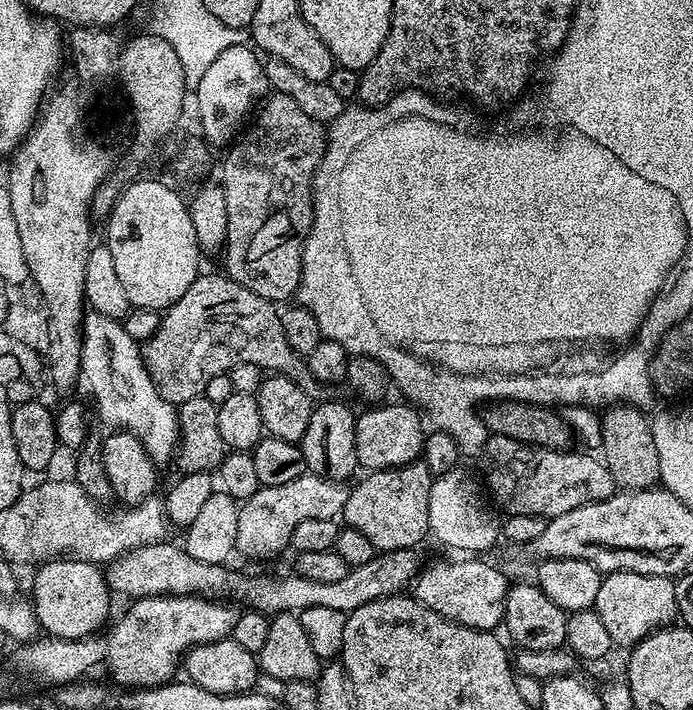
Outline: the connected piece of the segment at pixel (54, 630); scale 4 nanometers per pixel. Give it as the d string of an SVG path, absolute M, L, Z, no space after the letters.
M57 558L44 561L35 572L30 599L36 610L36 621L49 637L73 640L93 636L103 629L100 627L104 623L109 623L108 607L114 601L114 596L97 565L88 560Z

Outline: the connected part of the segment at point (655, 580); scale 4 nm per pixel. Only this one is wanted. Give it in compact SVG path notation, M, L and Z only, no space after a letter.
M610 572L598 586L596 613L606 625L613 645L631 649L646 639L651 632L669 627L677 619L676 582L671 576L634 574L633 572Z

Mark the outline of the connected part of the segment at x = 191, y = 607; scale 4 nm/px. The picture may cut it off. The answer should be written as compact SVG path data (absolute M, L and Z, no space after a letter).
M141 596L139 598L133 599L131 601L132 604L128 609L125 610L124 613L120 616L120 621L117 622L116 625L113 623L111 625L112 632L109 631L107 633L108 638L108 659L106 661L106 669L108 668L108 672L113 676L114 679L117 680L121 685L119 686L124 690L135 690L138 688L156 688L159 684L169 683L173 679L172 676L182 664L182 657L187 654L187 652L192 649L194 646L198 646L199 644L205 644L206 642L218 642L219 640L229 639L232 635L232 631L234 630L234 622L238 622L238 618L240 617L241 609L239 607L233 606L228 602L221 602L216 598L209 598L206 596Z

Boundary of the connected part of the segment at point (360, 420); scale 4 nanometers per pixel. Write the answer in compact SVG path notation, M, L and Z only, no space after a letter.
M384 402L379 406L369 407L364 410L368 412L361 411L357 415L354 442L356 443L356 462L361 469L397 468L421 459L426 435L426 424L421 413L407 402L388 403Z

